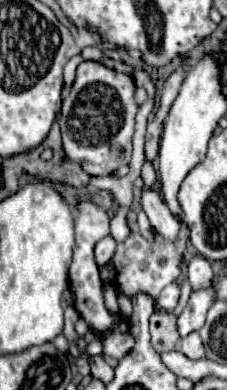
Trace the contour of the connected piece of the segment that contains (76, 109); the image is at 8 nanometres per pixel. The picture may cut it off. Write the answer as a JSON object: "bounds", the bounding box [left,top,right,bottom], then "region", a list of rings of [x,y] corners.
{"bounds":[60,62,136,176],"region":[[[82,62],[70,96],[62,102],[60,128],[68,160],[78,162],[90,176],[114,174],[120,166],[130,162],[136,112],[132,76],[106,68],[100,62]]]}

